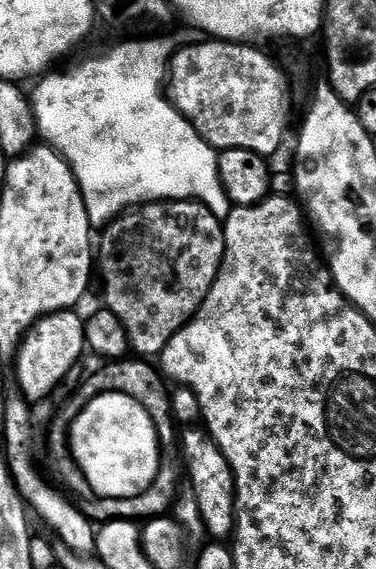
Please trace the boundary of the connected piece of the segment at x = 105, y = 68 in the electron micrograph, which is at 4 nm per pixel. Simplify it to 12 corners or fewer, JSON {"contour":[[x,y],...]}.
{"contour":[[172,36],[31,93],[93,229],[141,204],[233,210],[217,149],[162,91]]}

